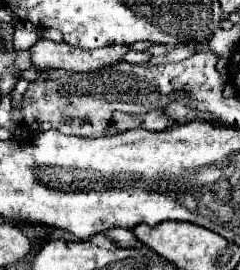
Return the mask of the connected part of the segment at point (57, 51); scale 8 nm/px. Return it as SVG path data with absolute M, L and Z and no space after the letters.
M39 39L31 45L31 63L39 71L67 69L67 71L95 71L107 65L119 63L123 53L129 49L123 45L109 45L93 51L83 51L67 43L53 43L49 39Z

